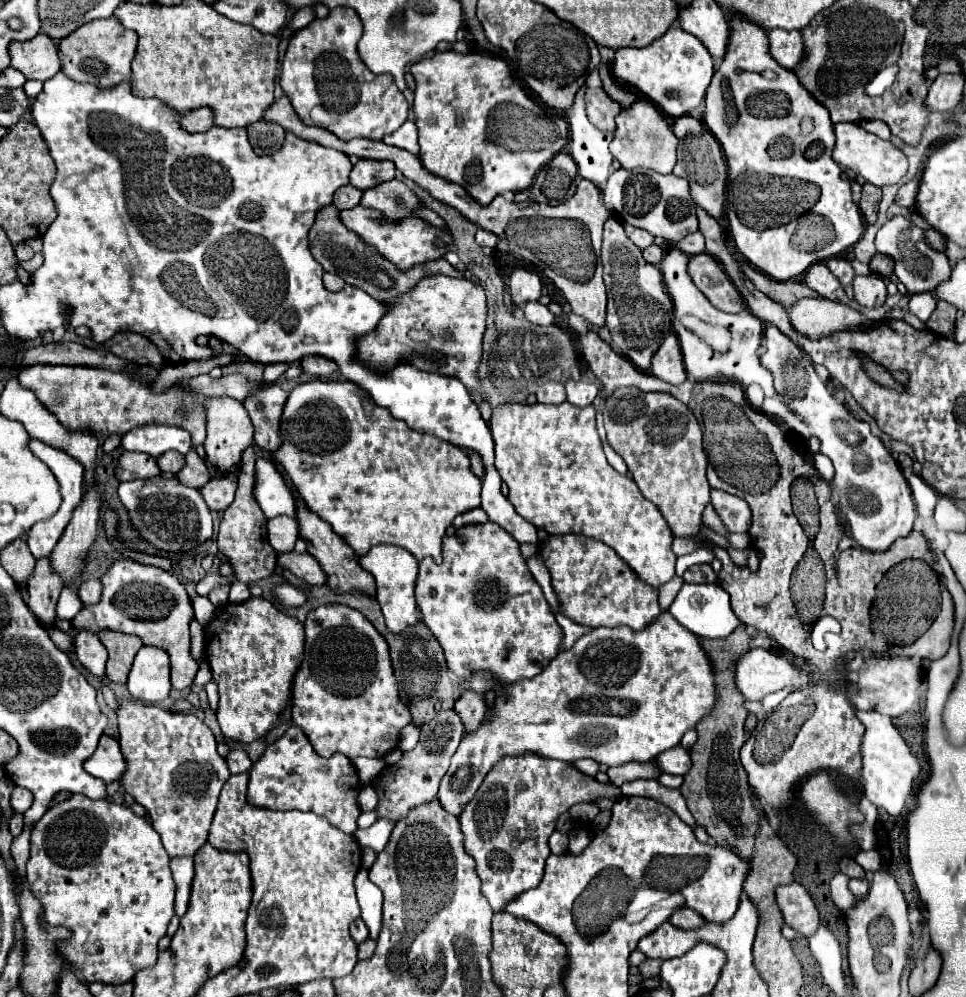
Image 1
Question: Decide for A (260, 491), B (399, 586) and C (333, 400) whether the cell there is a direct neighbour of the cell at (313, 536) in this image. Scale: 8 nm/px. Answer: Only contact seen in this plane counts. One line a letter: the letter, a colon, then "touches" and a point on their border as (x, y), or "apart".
A: touches (294, 499)
B: touches (370, 573)
C: touches (324, 520)

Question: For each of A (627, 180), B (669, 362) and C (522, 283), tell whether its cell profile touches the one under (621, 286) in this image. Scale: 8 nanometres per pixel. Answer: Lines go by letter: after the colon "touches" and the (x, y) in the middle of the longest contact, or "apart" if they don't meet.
A: touches (618, 218)
B: touches (656, 350)
C: apart

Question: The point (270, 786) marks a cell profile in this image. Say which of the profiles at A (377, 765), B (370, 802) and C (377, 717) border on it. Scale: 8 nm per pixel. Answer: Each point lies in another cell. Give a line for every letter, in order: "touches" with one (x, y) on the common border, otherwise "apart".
A: touches (356, 772)
B: touches (357, 799)
C: touches (314, 748)

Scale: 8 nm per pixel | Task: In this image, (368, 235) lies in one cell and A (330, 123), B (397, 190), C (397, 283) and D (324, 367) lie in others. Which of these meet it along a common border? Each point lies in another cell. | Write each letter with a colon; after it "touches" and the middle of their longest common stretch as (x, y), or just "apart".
A: apart
B: touches (381, 217)
C: touches (378, 250)
D: apart

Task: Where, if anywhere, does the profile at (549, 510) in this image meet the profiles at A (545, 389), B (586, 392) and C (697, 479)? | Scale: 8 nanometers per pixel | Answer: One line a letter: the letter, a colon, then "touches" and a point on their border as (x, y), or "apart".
A: touches (550, 404)
B: touches (577, 405)
C: touches (654, 505)

